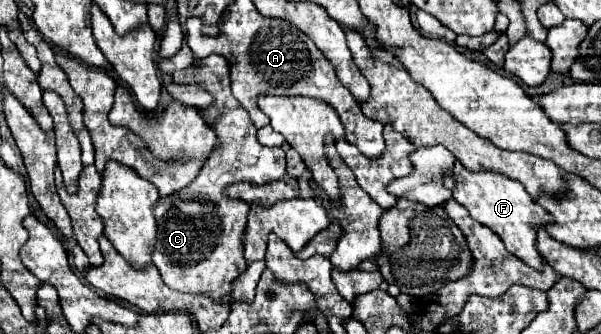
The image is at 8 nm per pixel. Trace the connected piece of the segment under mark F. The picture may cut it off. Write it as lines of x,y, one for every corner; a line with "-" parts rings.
459,161
453,163
451,177
455,181
455,187
451,189
453,199
463,205
475,221
495,231
509,253
513,253
533,269
543,269
541,255
535,247
535,231
537,227
545,227
553,219
541,205
533,201
533,197
523,189
523,185
519,185
519,181
503,177
501,173
471,173

